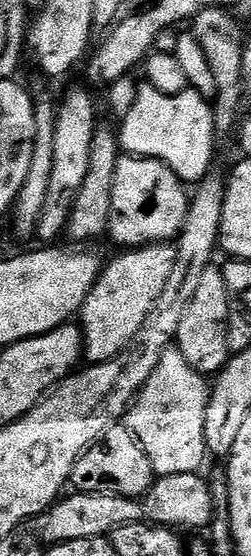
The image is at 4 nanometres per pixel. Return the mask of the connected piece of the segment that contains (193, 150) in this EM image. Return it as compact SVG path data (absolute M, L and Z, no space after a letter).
M148 86L138 87L135 106L120 121L119 144L128 155L162 160L186 185L193 186L210 175L213 164L213 110L210 101L186 90L168 96Z

